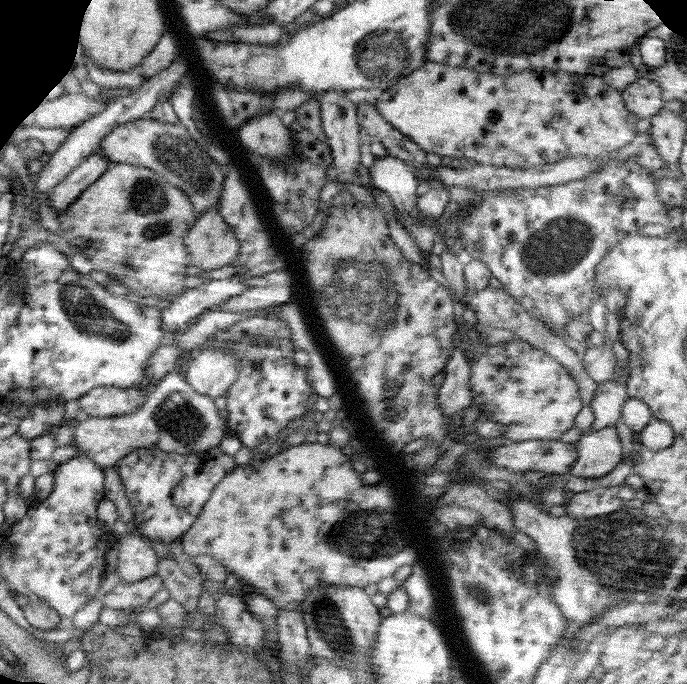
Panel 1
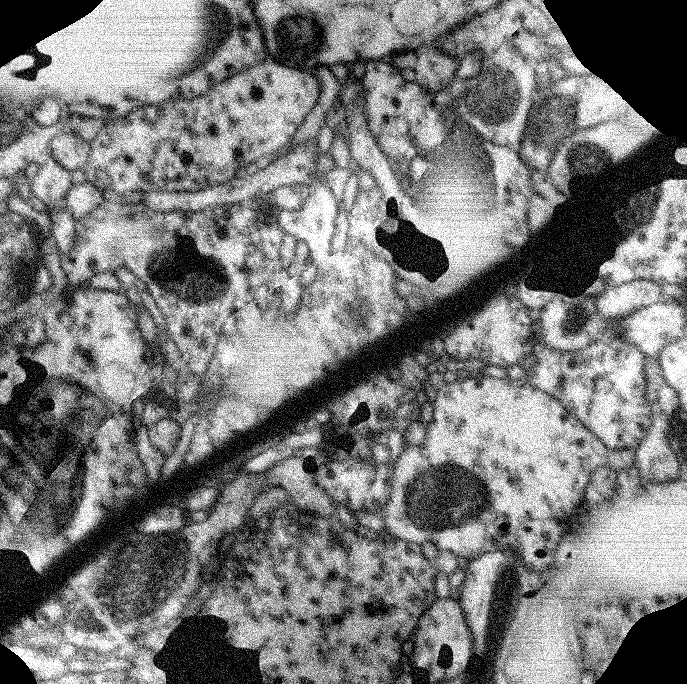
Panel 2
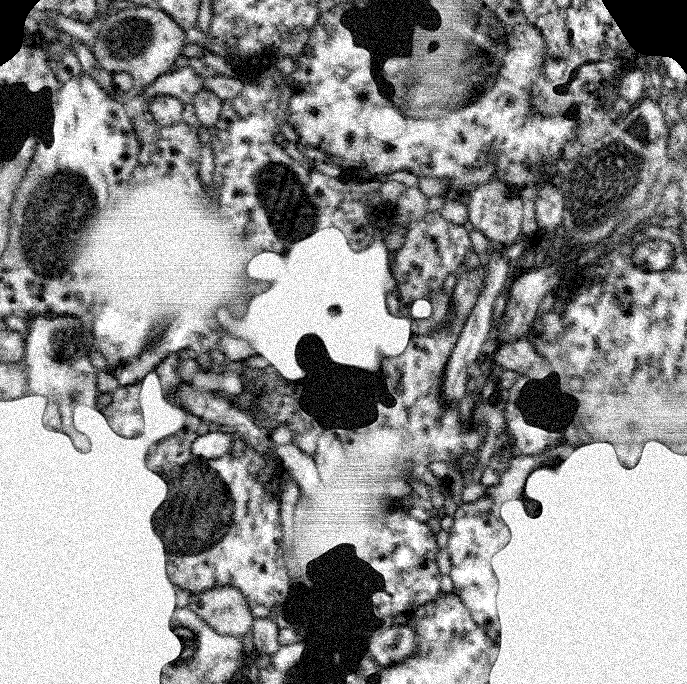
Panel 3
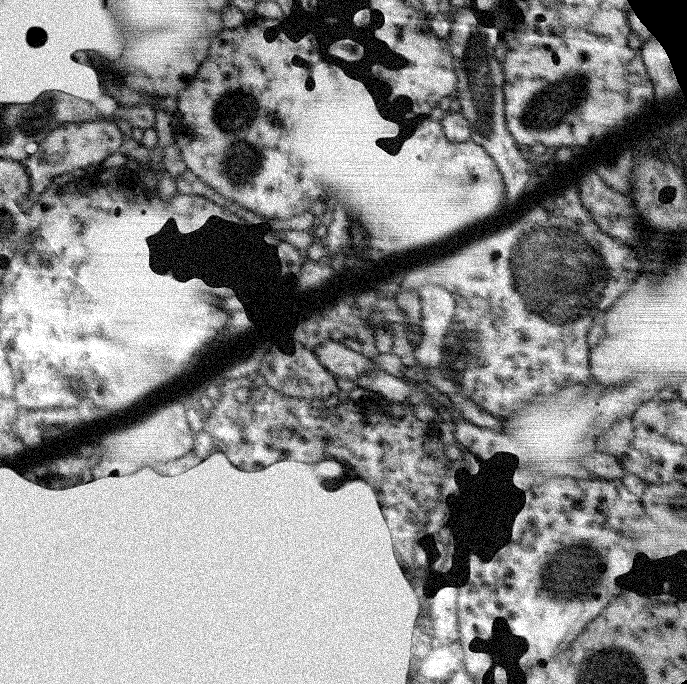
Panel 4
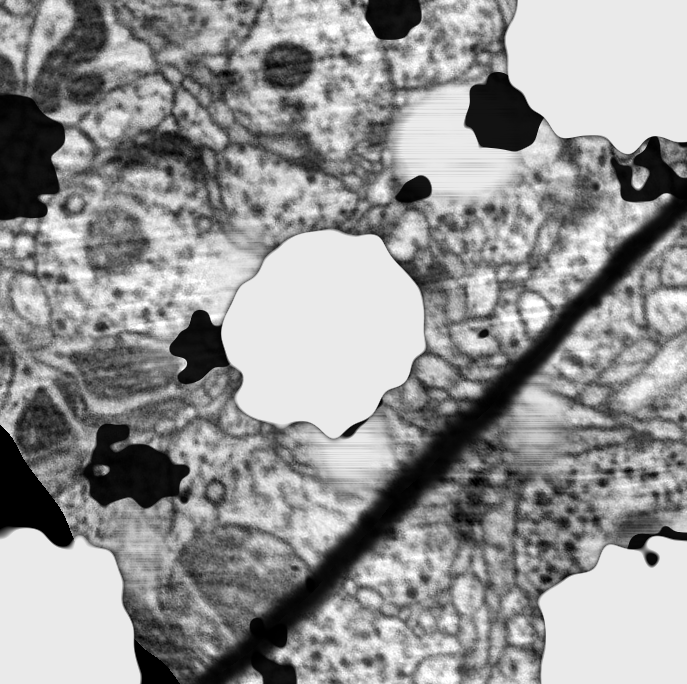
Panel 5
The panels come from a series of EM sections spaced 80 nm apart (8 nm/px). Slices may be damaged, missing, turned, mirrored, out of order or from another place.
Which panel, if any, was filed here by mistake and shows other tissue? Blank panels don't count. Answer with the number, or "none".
none

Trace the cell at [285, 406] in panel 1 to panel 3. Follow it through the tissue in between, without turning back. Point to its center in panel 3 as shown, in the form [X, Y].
[367, 551]

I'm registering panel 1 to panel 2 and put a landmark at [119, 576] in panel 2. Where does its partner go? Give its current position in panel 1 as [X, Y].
[650, 545]

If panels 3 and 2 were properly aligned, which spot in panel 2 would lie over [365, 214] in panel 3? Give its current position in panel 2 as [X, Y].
[175, 383]

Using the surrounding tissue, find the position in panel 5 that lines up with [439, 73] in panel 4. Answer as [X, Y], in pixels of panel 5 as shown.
[487, 18]

